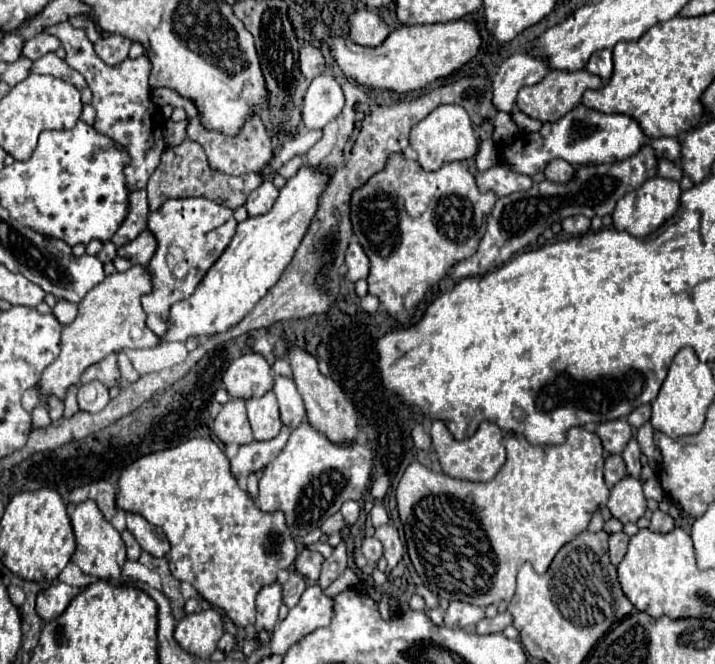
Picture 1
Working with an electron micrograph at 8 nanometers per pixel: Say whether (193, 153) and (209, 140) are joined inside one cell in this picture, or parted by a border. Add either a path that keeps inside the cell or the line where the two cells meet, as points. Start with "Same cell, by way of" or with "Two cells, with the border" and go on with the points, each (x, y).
Two cells, with the border (188, 138), (191, 141), (196, 141), (203, 147), (213, 169), (223, 170), (225, 173), (238, 176), (259, 172)

